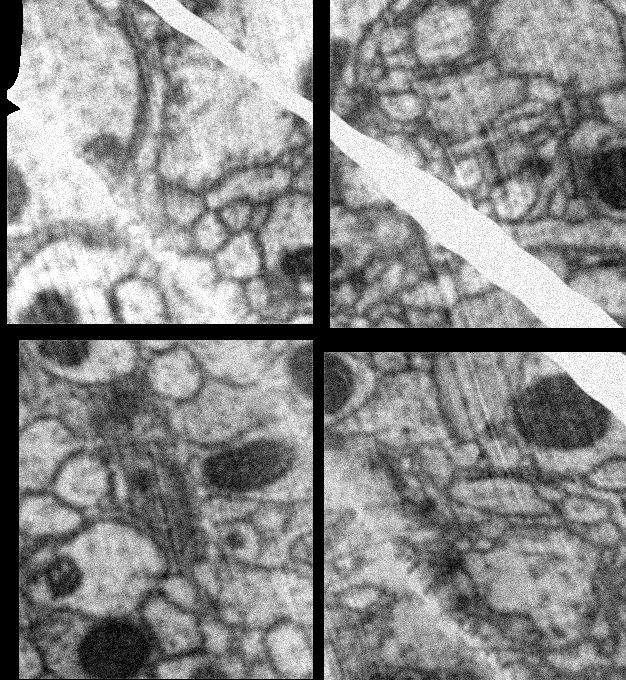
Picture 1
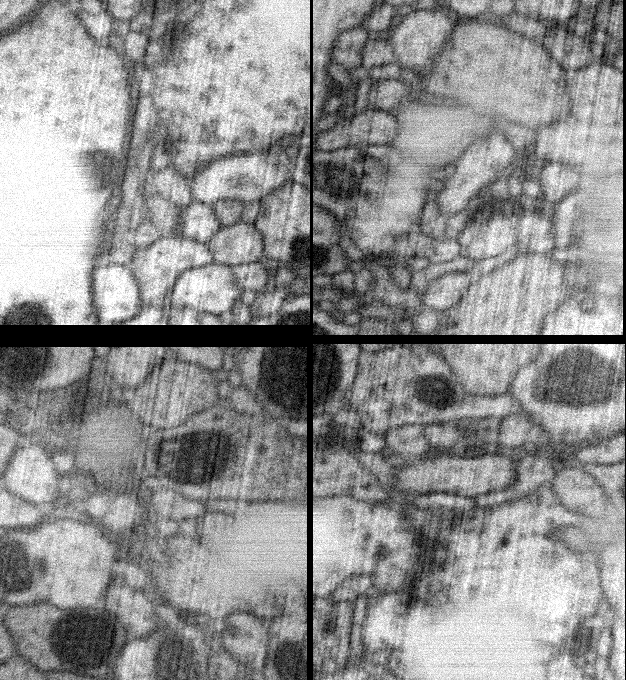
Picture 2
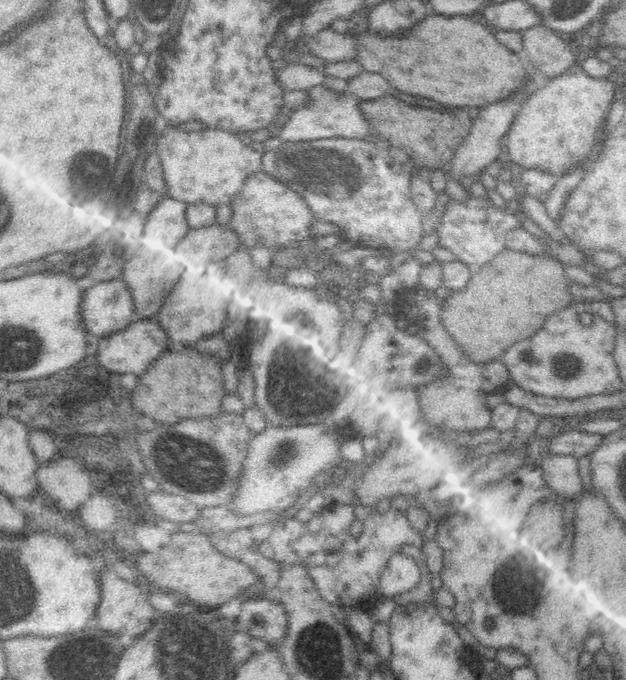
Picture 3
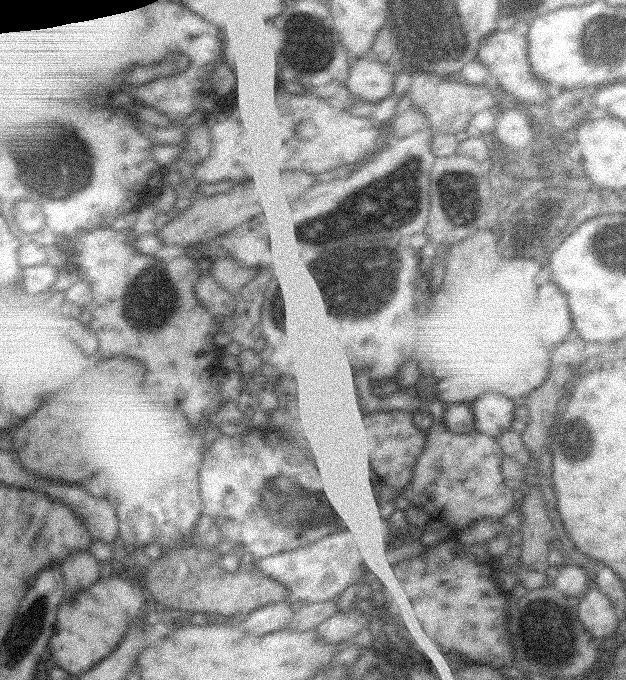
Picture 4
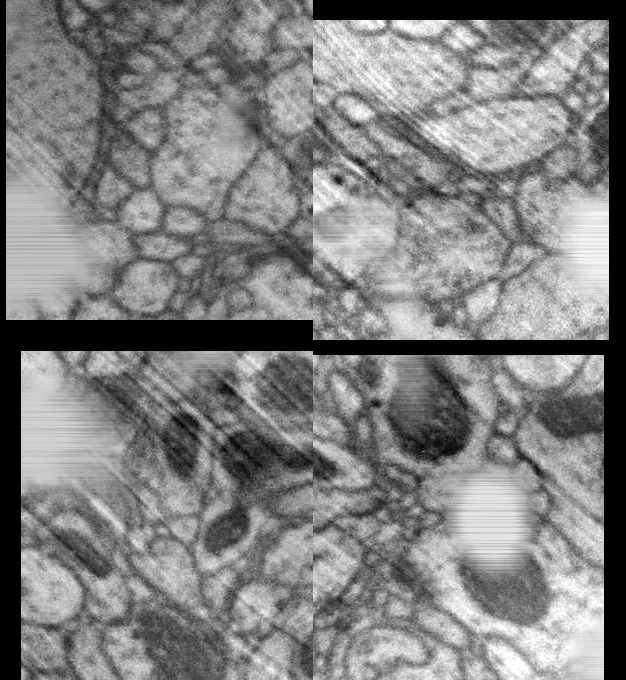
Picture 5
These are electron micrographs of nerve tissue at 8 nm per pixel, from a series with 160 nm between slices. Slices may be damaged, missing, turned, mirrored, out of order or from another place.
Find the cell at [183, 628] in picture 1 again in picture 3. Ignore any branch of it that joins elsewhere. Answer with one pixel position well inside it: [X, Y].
[125, 610]

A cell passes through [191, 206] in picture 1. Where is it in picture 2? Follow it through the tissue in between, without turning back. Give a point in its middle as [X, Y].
[168, 184]

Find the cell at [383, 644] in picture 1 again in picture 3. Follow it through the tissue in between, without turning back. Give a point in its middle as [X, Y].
[430, 665]

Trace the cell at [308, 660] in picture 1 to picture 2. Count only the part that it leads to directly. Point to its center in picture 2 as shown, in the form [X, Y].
[244, 636]

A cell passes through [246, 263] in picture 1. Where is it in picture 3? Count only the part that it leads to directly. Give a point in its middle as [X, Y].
[213, 241]

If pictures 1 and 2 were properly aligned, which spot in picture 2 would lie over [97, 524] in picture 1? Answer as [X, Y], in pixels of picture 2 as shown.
[69, 517]

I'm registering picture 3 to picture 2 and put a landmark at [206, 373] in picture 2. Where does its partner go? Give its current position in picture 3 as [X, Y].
[224, 381]

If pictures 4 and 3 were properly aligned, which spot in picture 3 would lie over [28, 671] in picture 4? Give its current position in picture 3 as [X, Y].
[610, 83]

